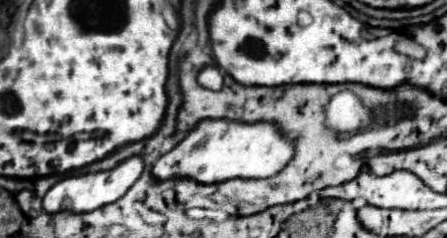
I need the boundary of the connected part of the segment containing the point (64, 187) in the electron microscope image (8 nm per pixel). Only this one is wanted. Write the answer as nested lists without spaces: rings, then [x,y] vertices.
[[[130,157],[112,171],[100,171],[100,173],[88,173],[88,175],[74,175],[60,183],[56,183],[44,197],[44,211],[46,213],[60,213],[60,211],[74,211],[74,213],[88,213],[94,209],[100,209],[108,203],[118,201],[142,175],[144,163],[140,157]]]

